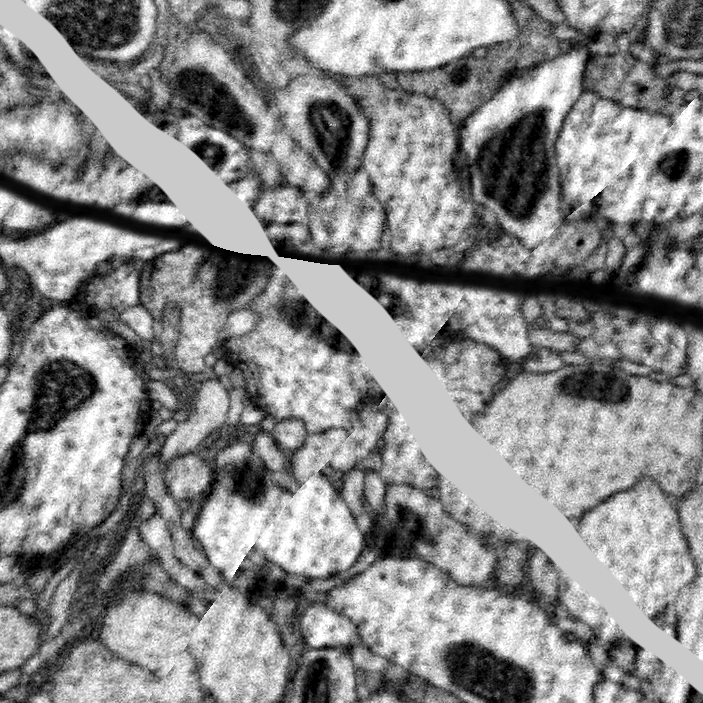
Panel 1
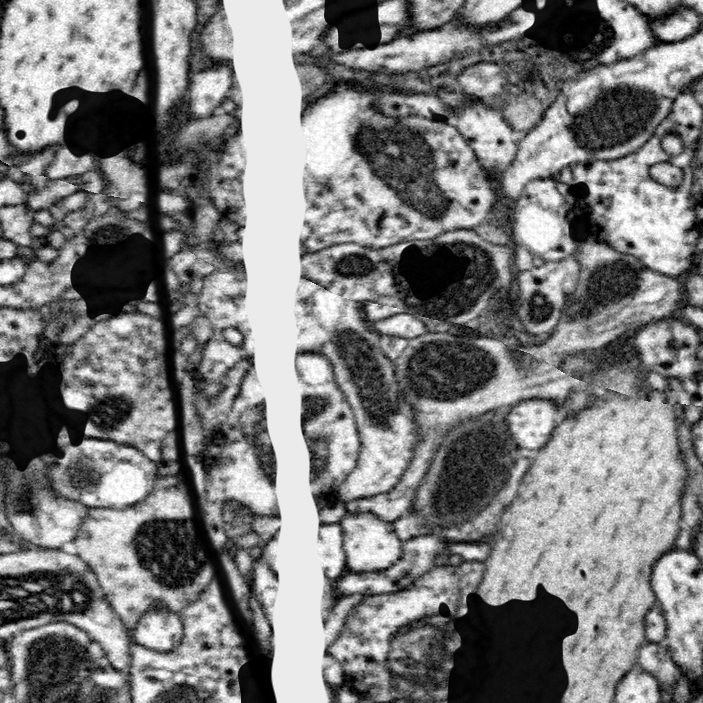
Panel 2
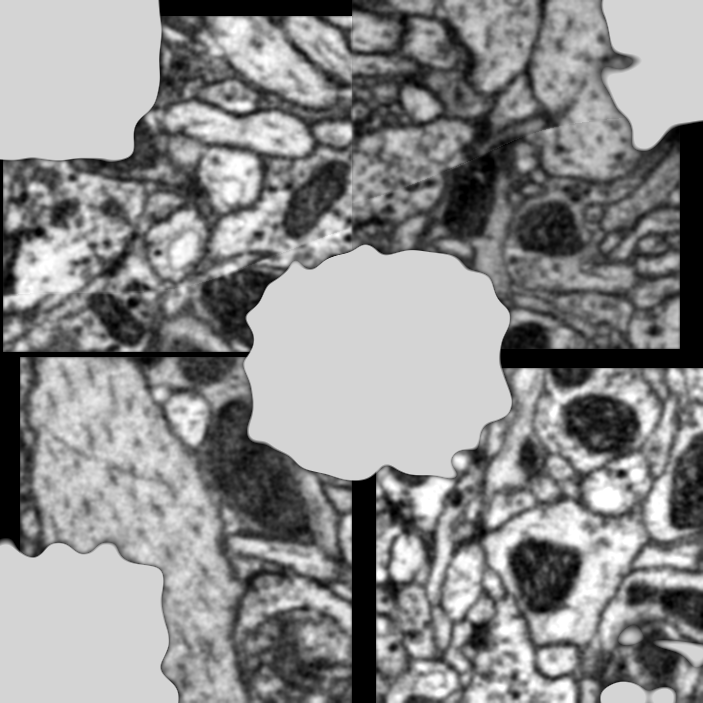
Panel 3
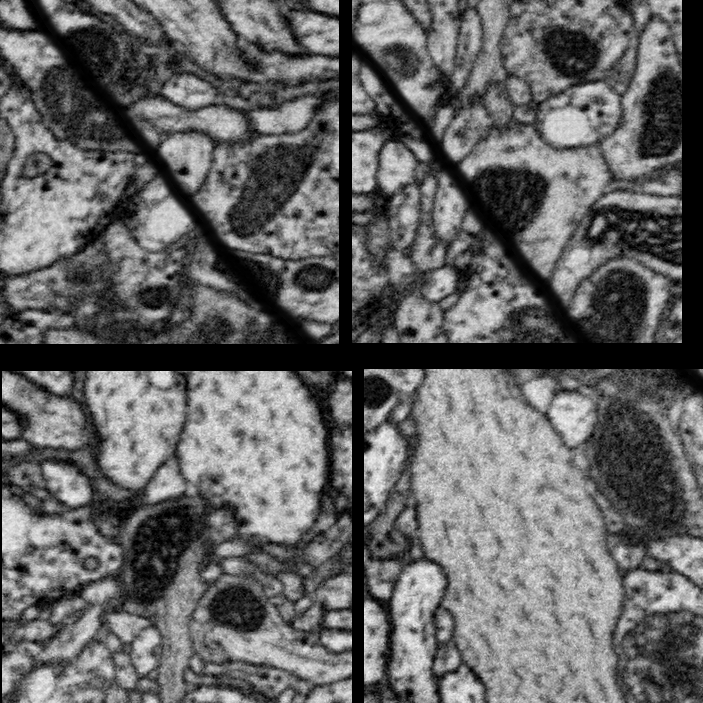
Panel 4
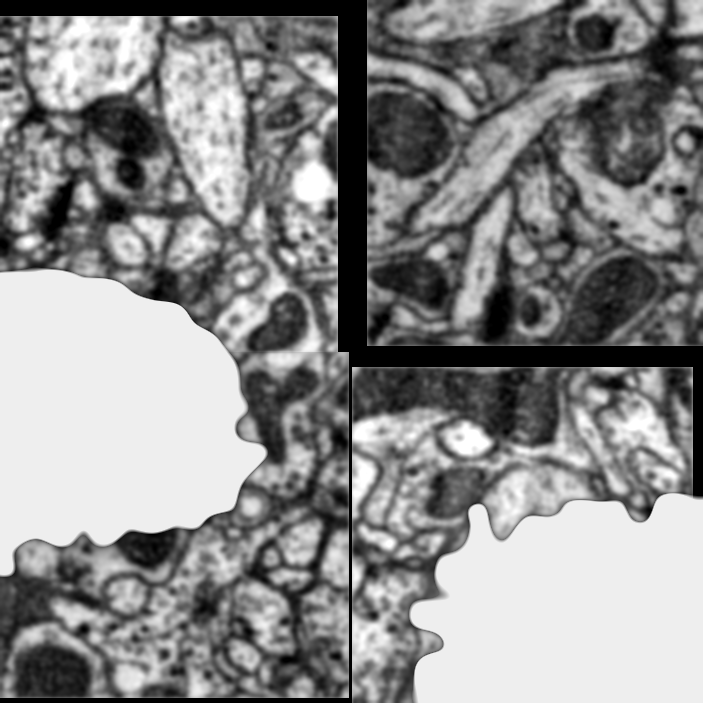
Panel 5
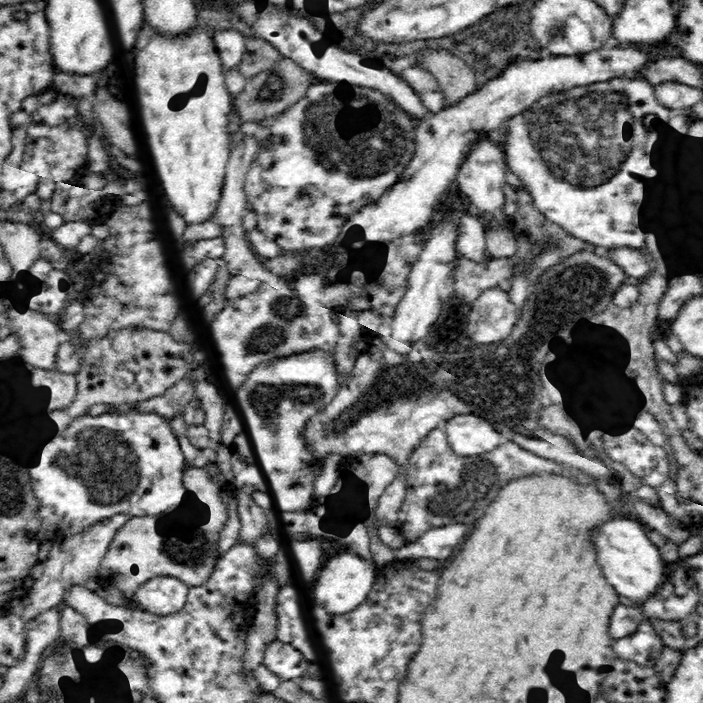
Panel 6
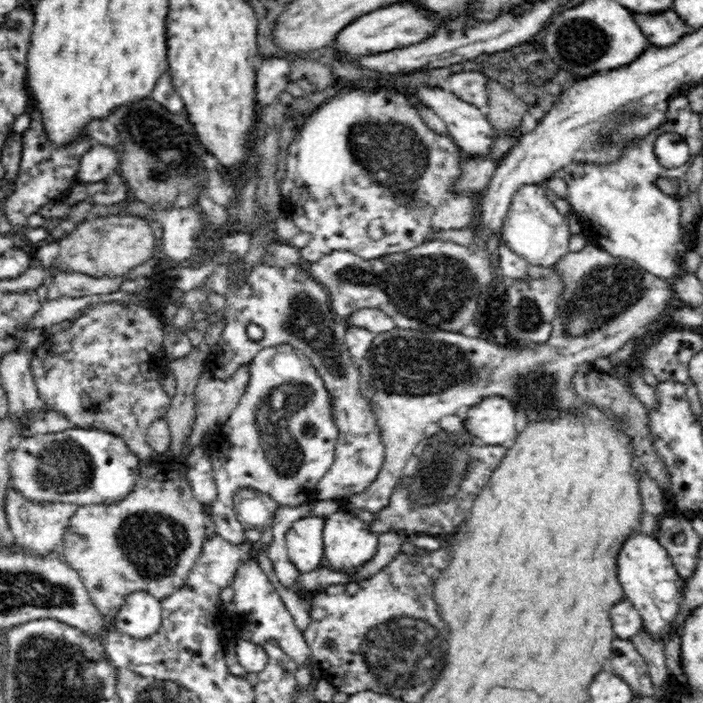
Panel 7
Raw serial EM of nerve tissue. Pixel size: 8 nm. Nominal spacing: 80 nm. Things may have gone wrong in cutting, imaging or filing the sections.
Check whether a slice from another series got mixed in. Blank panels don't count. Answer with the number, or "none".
1

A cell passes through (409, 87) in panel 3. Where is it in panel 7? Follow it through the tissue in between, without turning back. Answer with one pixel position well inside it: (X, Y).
(272, 78)

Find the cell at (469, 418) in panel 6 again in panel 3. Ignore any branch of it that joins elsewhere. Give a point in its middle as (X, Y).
(187, 414)

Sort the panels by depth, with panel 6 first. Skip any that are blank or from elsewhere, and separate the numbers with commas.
6, 5, 7, 2, 4, 3

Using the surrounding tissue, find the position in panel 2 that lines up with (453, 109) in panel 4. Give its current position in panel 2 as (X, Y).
(203, 471)

